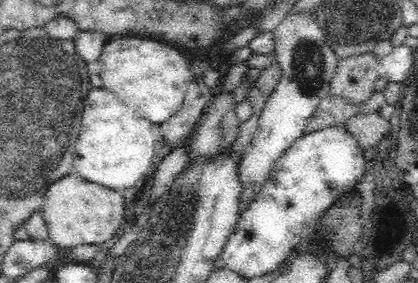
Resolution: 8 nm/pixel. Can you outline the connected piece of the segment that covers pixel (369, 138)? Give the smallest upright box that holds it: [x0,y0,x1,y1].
[343,111,390,150]

